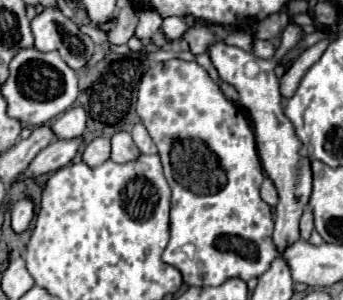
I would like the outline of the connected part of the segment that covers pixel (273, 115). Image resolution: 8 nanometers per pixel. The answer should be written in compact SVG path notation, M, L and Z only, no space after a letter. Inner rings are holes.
M217 42L209 48L211 62L217 68L219 76L233 84L239 92L239 104L247 110L253 122L255 138L257 138L257 150L263 164L263 170L273 180L277 192L279 192L279 204L275 206L275 230L273 230L273 244L279 252L283 252L287 246L295 244L299 240L299 218L303 210L307 208L309 196L311 196L311 166L309 158L299 154L301 142L295 136L293 124L283 114L283 98L279 94L279 80L273 72L275 60L261 60L251 52L245 52L235 46L227 46L223 42ZM249 62L257 62L257 74L247 76L245 66Z

